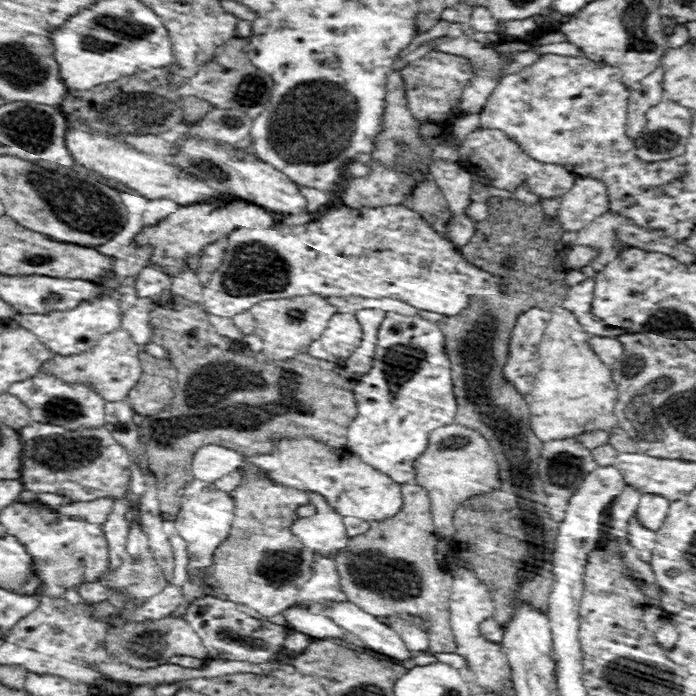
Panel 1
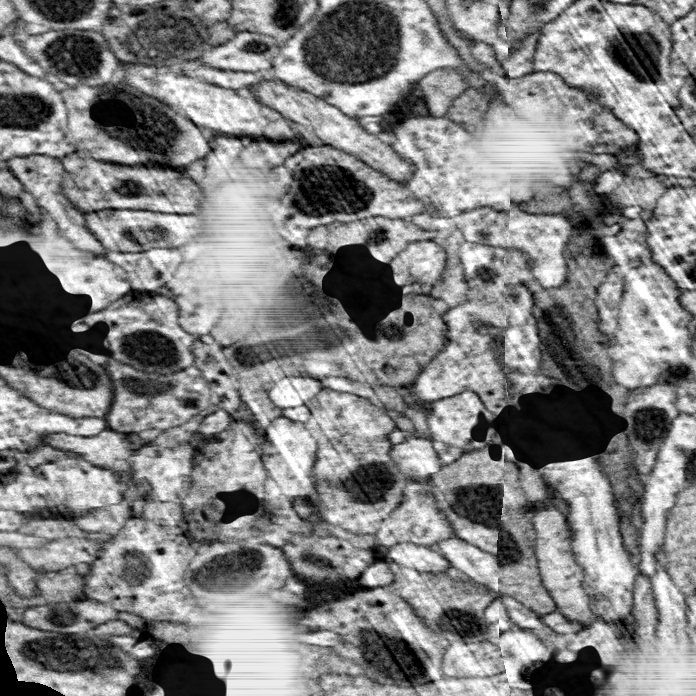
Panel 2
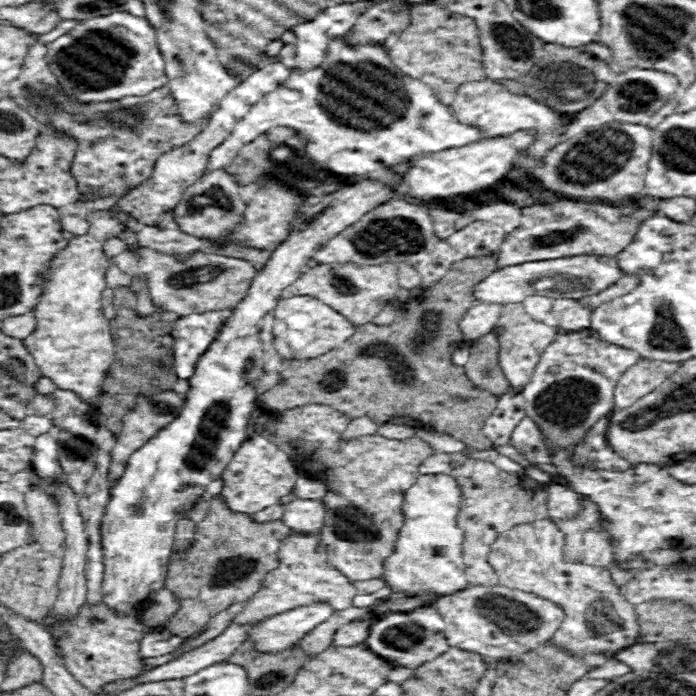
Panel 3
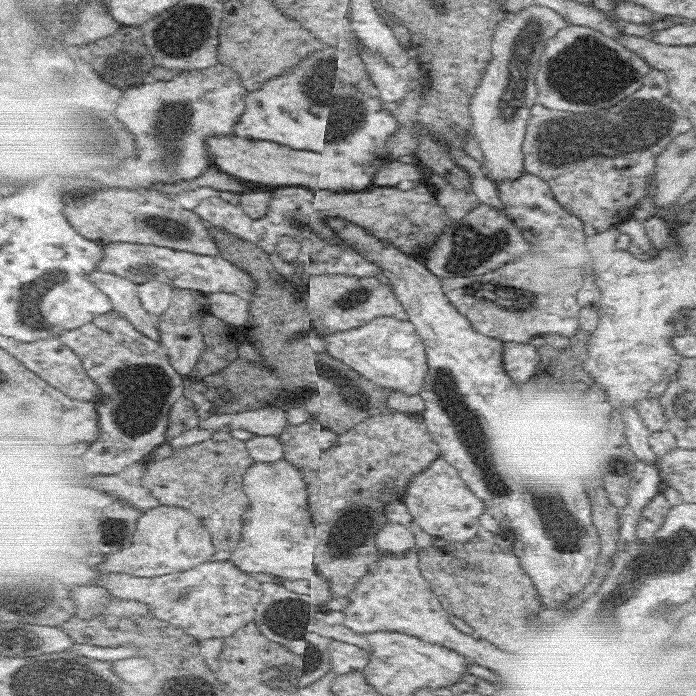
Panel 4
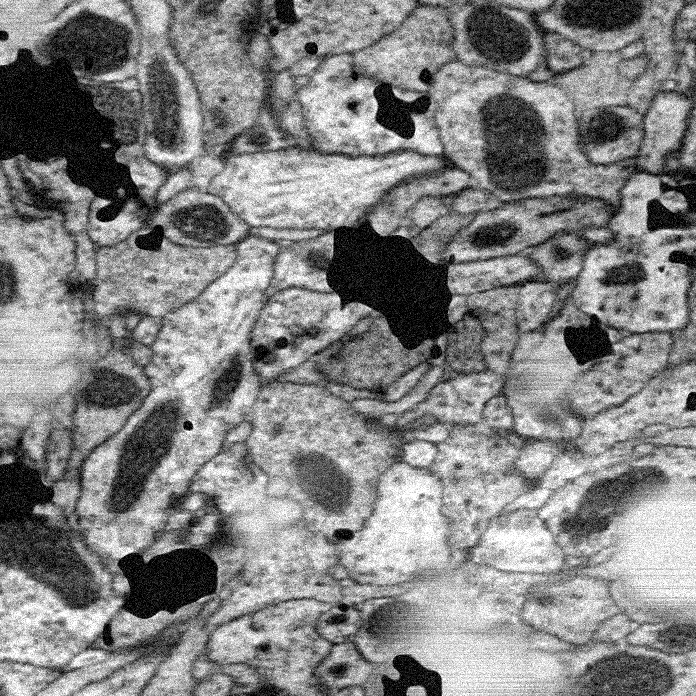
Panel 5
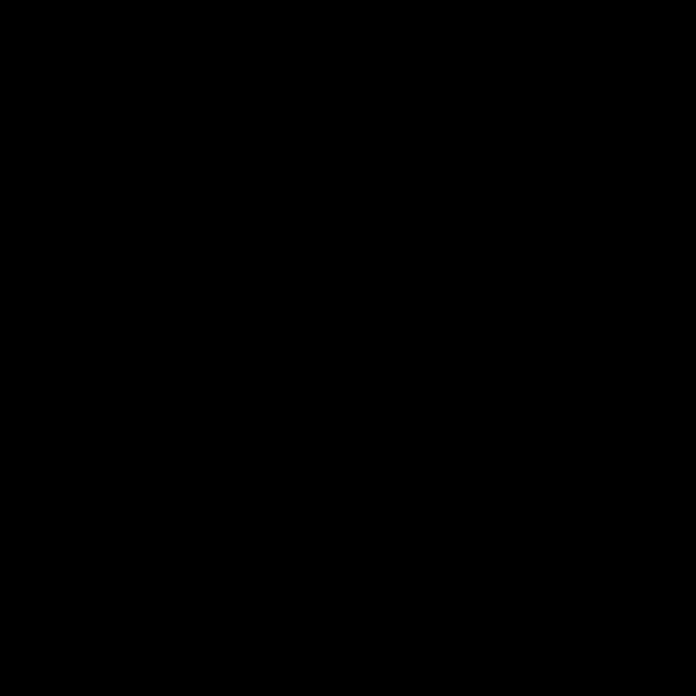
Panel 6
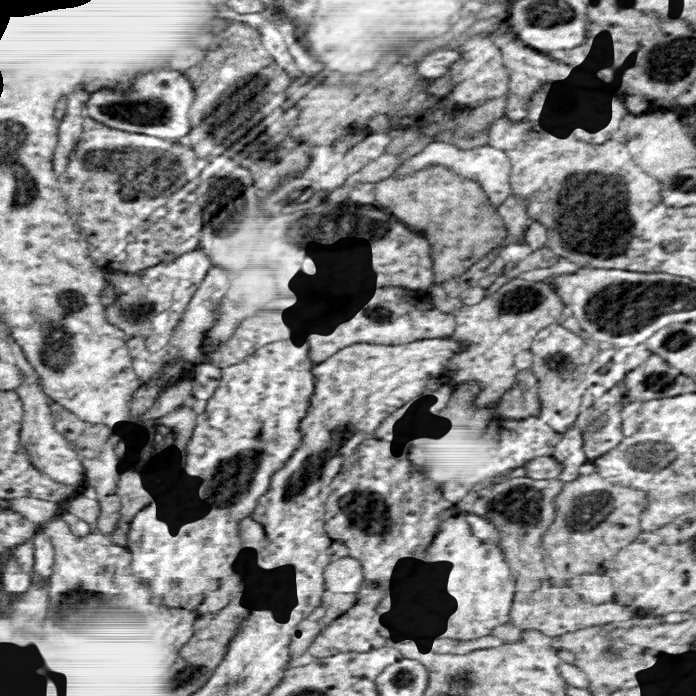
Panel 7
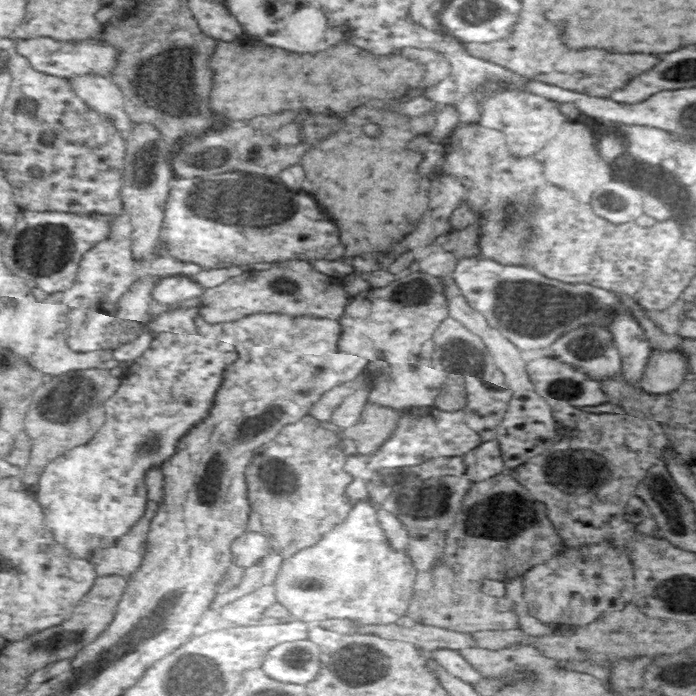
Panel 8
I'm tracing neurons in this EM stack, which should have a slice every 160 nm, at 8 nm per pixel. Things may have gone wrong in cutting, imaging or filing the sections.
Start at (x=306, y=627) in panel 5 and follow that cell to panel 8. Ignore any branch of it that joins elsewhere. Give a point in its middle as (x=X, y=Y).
(x=195, y=684)

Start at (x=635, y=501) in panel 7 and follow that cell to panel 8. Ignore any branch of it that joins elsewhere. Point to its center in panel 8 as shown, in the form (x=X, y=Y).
(x=501, y=531)

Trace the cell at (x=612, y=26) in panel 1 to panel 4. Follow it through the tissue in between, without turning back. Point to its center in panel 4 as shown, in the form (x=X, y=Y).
(x=678, y=35)

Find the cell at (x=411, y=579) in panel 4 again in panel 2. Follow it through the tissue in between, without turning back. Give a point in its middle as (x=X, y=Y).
(x=417, y=521)

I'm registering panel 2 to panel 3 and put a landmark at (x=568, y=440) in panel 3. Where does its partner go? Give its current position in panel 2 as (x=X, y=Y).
(x=159, y=397)

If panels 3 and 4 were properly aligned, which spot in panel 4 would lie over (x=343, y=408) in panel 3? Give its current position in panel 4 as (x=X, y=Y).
(x=350, y=426)

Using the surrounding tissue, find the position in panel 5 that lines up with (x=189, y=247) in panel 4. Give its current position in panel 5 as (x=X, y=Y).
(x=494, y=246)

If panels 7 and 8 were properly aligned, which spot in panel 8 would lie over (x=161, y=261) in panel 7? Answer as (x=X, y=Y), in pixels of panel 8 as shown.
(x=80, y=207)

